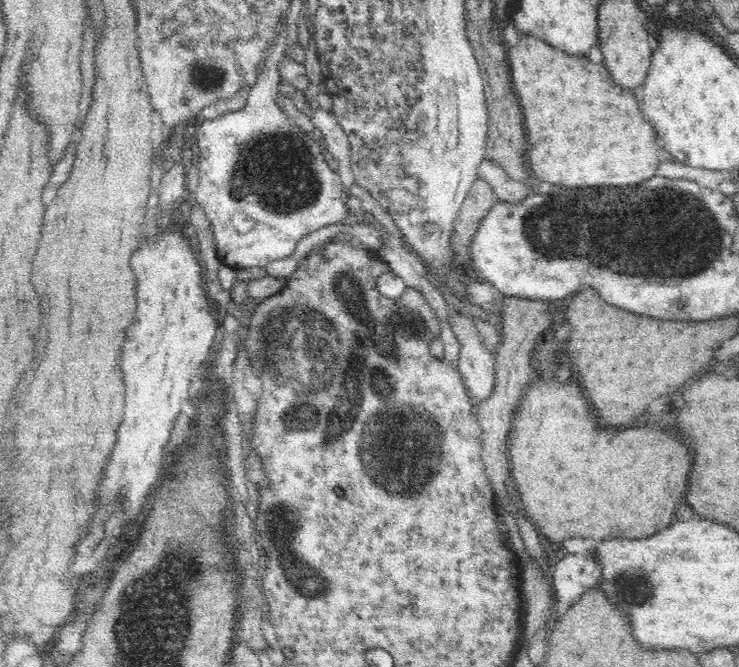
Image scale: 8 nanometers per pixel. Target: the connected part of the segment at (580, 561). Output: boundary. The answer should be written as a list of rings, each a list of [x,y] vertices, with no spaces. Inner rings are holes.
[[[594,550],[579,554],[567,553],[552,567],[553,597],[558,613],[576,604],[586,590],[599,585],[602,568],[592,556],[596,556]]]

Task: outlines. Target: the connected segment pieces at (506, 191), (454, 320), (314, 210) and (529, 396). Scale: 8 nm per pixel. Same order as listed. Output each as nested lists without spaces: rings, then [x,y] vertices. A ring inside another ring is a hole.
[[[484,159],[477,170],[477,178],[485,180],[492,188],[498,201],[509,204],[524,202],[523,198],[533,193],[534,185],[512,179],[496,161]]]
[[[451,308],[448,324],[460,343],[457,370],[474,402],[486,400],[495,385],[495,354],[478,337],[473,318]]]
[[[280,36],[280,38],[276,37],[274,44],[269,46],[269,49],[265,52],[265,66],[261,70],[260,78],[258,78],[256,86],[249,90],[249,98],[244,108],[236,111],[222,111],[215,119],[198,123],[198,128],[196,128],[195,132],[195,138],[198,140],[200,151],[198,185],[194,190],[193,196],[204,209],[207,220],[210,221],[218,258],[222,263],[236,270],[240,268],[252,268],[253,266],[266,267],[266,265],[273,260],[280,260],[281,258],[290,256],[290,254],[294,252],[298,241],[302,240],[304,236],[318,230],[318,228],[322,228],[322,226],[340,224],[339,222],[346,216],[346,213],[350,212],[347,204],[344,203],[344,200],[340,197],[343,189],[340,175],[334,172],[334,170],[331,170],[328,163],[326,163],[329,159],[329,155],[326,153],[322,140],[316,140],[313,134],[308,135],[304,133],[302,129],[298,129],[298,125],[294,120],[288,117],[283,110],[280,110],[276,104],[276,99],[279,96],[280,87],[282,86],[278,66],[279,62],[284,58],[285,48],[286,36]]]
[[[539,371],[515,408],[512,428],[508,434],[508,451],[511,476],[520,492],[520,506],[524,506],[537,532],[552,543],[574,536],[638,539],[661,532],[676,520],[674,512],[678,500],[686,492],[686,476],[692,464],[688,446],[678,440],[664,440],[668,434],[652,432],[646,428],[600,432],[598,422],[588,416],[592,414],[592,406],[582,398],[574,376],[576,374],[573,373],[561,386],[556,379],[552,379],[552,371]]]

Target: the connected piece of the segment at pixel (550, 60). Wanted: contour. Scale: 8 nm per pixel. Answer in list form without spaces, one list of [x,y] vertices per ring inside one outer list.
[[[529,34],[508,48],[507,60],[522,107],[526,164],[532,178],[576,188],[632,186],[656,174],[660,138],[640,114],[634,92],[616,88],[604,64],[590,64],[587,56],[564,54]]]

